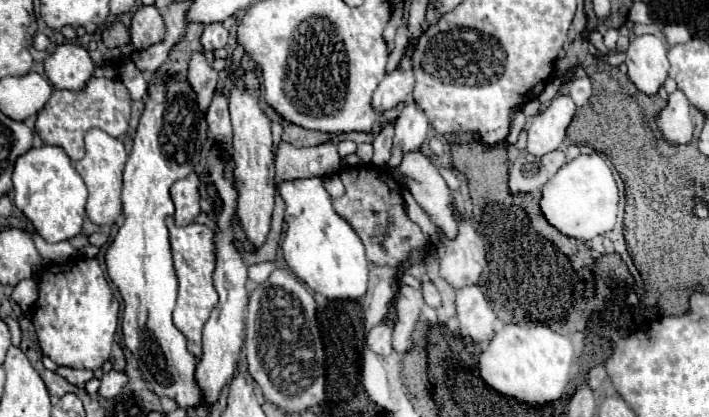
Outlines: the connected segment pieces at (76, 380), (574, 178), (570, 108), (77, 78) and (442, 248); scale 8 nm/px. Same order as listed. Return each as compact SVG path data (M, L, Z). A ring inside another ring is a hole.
M59 366L57 374L63 376L67 382L71 382L73 386L85 386L87 380L93 378L91 370L75 370L75 368L67 368L67 366Z
M581 146L580 151L583 153L581 156L577 156L573 162L565 164L565 166L561 166L559 172L543 186L541 200L539 200L543 216L561 234L565 234L569 238L577 238L577 240L591 240L591 238L595 238L599 234L605 234L605 232L609 234L609 230L613 226L617 226L617 224L621 224L621 230L623 230L625 207L625 187L623 180L605 154L597 152L588 146Z
M557 96L547 110L531 118L527 128L529 140L527 150L533 156L543 156L557 150L565 140L565 130L575 114L575 104L571 96Z
M57 44L45 58L45 74L57 90L81 90L93 70L95 64L89 52L77 44Z
M455 212L455 220L459 226L459 234L455 238L447 238L439 228L439 244L437 256L441 266L441 276L453 286L463 288L479 282L483 268L487 266L485 260L485 242L479 230L475 228L473 220L463 218Z

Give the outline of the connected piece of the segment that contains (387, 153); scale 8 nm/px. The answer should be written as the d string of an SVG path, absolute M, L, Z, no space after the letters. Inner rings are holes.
M393 124L385 126L373 140L373 166L387 168L387 158L391 158L391 146L393 146Z

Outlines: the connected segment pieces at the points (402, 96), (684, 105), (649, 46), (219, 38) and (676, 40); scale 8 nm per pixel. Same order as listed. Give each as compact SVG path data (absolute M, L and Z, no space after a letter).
M413 40L413 44L405 46L403 56L397 64L397 68L387 74L379 88L373 94L373 106L381 112L393 108L399 102L407 102L407 98L413 94L413 86L415 86L415 76L413 76L413 54L417 48L417 40Z
M681 90L669 94L665 108L655 116L655 126L669 144L687 144L693 138L693 120L689 114L689 100Z
M653 34L637 36L627 48L625 64L627 64L627 74L631 82L641 92L657 94L669 70L667 44Z
M215 22L215 24L209 24L201 36L201 44L205 50L217 50L217 48L223 48L227 44L227 38L229 38L229 32L225 30L223 24Z
M667 24L667 26L663 28L663 34L665 34L669 46L673 46L673 44L683 44L683 42L687 42L687 40L691 38L687 26L683 26L683 24Z

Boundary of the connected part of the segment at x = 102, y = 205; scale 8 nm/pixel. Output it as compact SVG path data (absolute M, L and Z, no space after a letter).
M91 128L85 134L85 156L83 156L83 160L79 160L75 164L75 168L89 188L87 216L97 226L115 224L115 220L119 218L119 214L123 210L123 206L121 206L121 174L123 174L125 162L127 162L127 154L125 154L121 140L105 134L99 128Z

